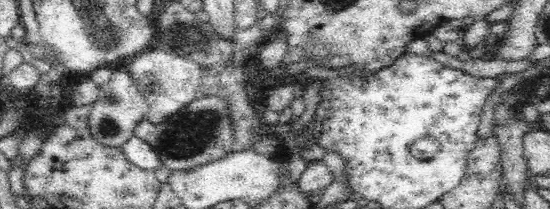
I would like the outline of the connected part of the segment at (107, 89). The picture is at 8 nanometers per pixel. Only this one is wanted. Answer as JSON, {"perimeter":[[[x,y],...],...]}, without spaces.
{"perimeter":[[[124,66],[114,68],[111,79],[99,86],[99,95],[91,106],[88,115],[88,126],[95,141],[106,147],[119,149],[135,136],[134,131],[142,119],[146,119],[149,111],[148,103],[138,87],[134,84],[130,73]]]}

